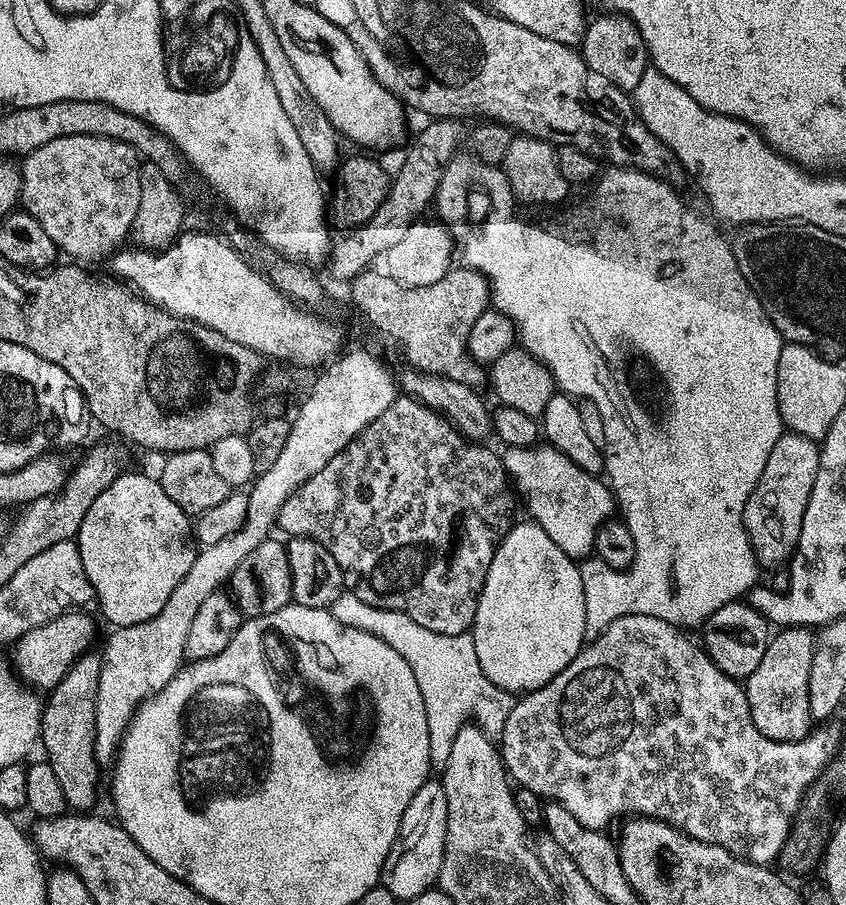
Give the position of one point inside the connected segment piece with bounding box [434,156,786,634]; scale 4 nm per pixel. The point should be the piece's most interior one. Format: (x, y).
(683, 372)

